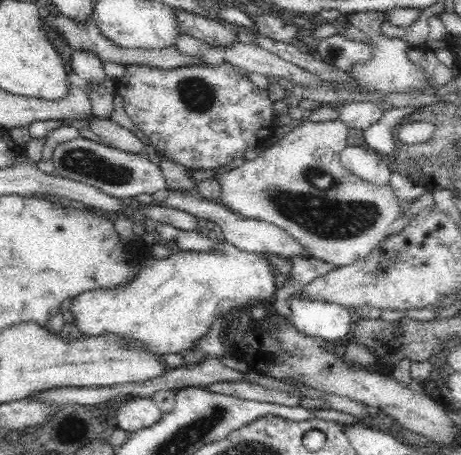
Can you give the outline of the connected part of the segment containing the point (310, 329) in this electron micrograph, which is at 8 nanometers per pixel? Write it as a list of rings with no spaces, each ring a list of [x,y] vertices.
[[[296,291],[287,300],[289,322],[303,335],[347,343],[352,335],[347,307],[324,301],[306,300]]]

